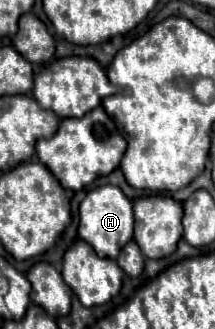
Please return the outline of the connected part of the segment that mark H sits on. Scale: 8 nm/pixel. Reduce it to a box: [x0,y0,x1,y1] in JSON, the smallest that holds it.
[77,186,133,258]

